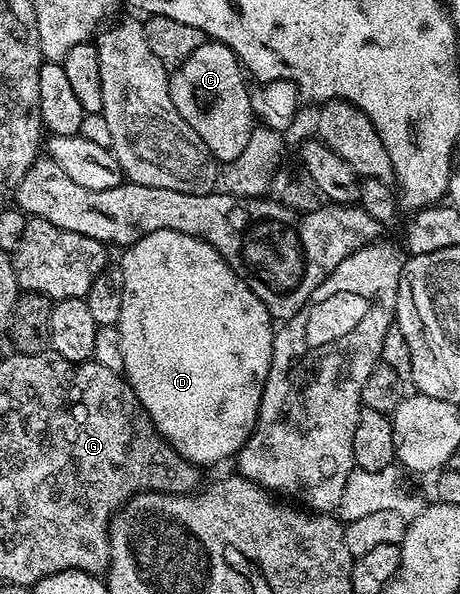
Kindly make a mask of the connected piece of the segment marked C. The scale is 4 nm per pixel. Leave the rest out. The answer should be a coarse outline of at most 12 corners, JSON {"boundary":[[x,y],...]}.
{"boundary":[[212,39],[169,79],[175,111],[219,163],[255,127],[246,70]]}

